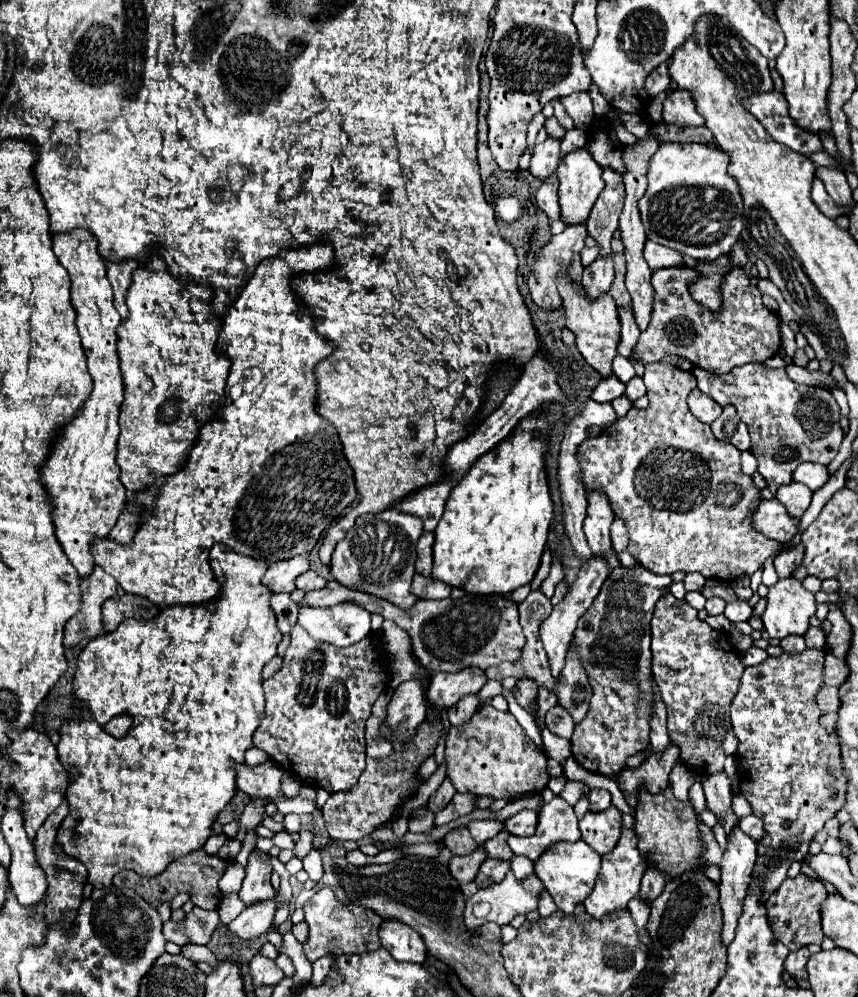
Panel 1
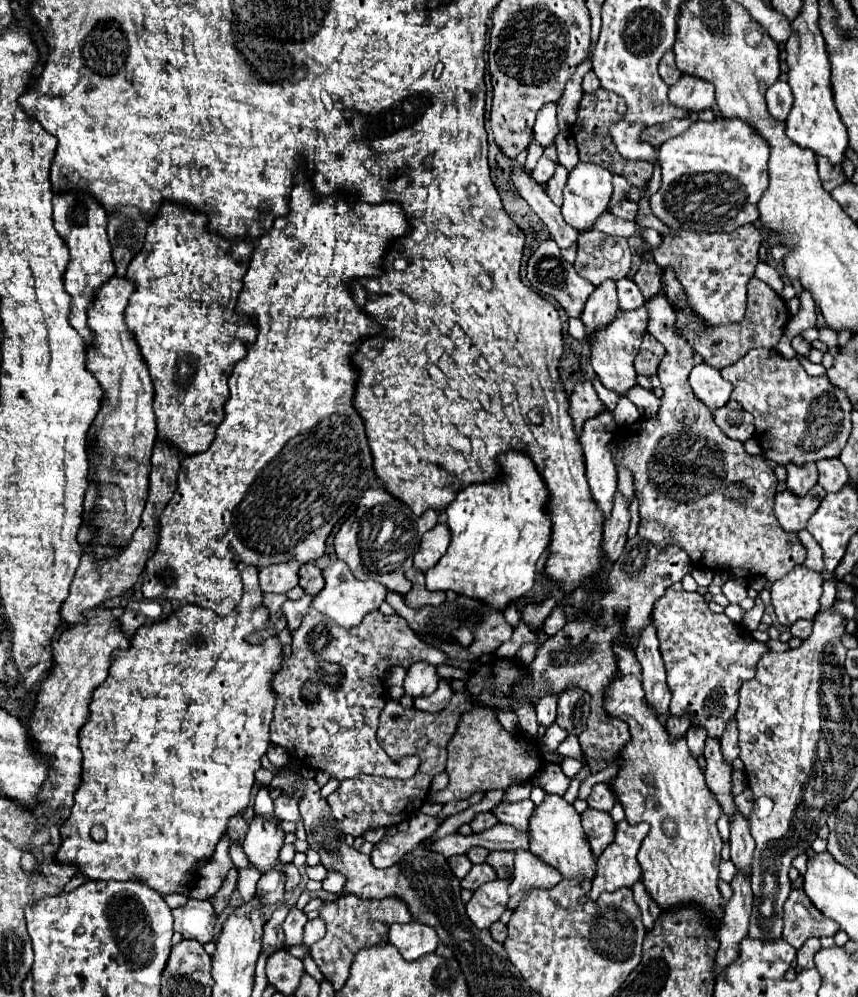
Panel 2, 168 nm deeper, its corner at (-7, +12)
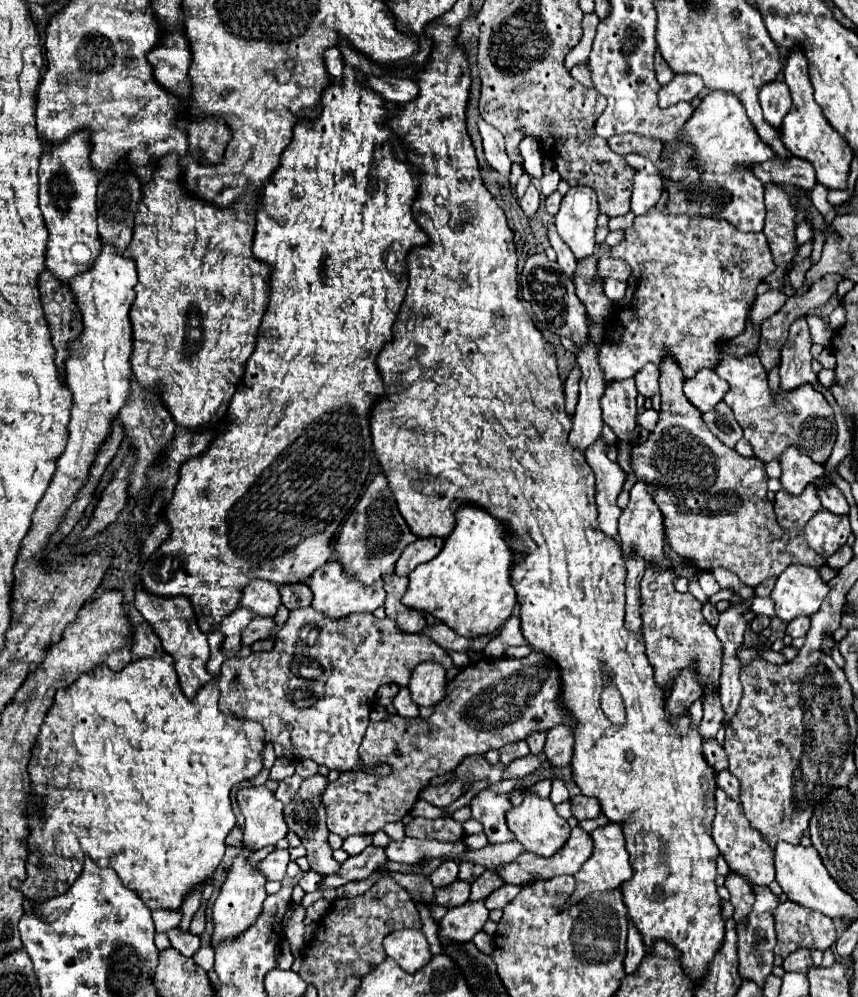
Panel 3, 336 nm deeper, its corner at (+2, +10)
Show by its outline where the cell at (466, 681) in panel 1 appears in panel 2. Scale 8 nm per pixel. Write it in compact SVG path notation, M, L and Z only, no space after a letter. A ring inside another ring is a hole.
M441 680L441 684L439 684L439 688L437 688L435 694L423 696L423 698L419 698L419 700L413 700L413 706L415 706L417 710L433 712L433 714L435 714L435 712L441 712L441 710L449 704L451 696L453 696L453 690L449 688L449 680Z

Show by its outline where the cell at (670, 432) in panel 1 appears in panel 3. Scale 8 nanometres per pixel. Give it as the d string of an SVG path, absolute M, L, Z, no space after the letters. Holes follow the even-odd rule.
M664 358L664 362L660 362L662 408L658 424L644 442L632 444L630 452L630 468L640 482L648 482L648 490L652 490L652 498L656 498L656 504L664 514L666 538L670 548L678 556L694 564L698 570L714 570L722 566L738 574L740 582L752 588L772 576L782 574L790 564L826 564L822 556L812 552L800 530L794 530L792 536L792 532L778 526L772 502L766 498L768 476L764 470L764 462L754 456L744 458L734 448L724 446L704 424L700 410L696 410L696 406L692 406L684 398L682 386L684 374L680 374L680 366L676 366L672 358Z

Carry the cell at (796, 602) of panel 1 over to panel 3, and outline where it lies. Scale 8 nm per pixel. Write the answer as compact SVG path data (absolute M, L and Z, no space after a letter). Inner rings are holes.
M788 566L778 576L770 594L776 616L790 622L798 616L814 614L828 594L828 584L822 582L818 570L812 566Z

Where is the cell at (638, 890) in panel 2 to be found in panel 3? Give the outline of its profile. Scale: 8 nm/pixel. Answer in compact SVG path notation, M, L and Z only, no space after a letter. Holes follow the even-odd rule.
M630 920L628 922L628 954L626 954L626 974L634 972L636 966L640 964L640 960L644 958L644 952L646 952L646 946L642 942L642 934L640 930L634 926L634 922Z

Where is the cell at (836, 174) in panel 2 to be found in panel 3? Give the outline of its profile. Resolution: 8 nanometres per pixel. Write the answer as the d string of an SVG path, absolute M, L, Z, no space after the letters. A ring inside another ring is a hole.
M792 156L786 164L778 158L766 160L760 166L754 166L754 174L764 184L792 184L804 190L812 190L816 186L816 174L808 160Z

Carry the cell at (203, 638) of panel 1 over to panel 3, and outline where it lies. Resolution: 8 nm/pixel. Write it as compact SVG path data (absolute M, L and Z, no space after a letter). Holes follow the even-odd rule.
M162 652L158 658L142 658L138 662L130 662L118 672L110 670L108 666L96 666L94 670L82 674L74 684L60 688L56 692L54 704L44 718L40 738L34 746L34 754L28 766L32 788L42 798L42 806L30 816L30 858L26 866L28 876L22 886L26 898L34 898L34 900L42 896L52 898L68 892L68 888L80 876L86 858L92 858L102 868L114 868L122 884L134 890L136 894L140 894L140 898L146 902L150 910L182 906L184 894L192 886L198 886L212 878L216 866L224 856L224 840L236 824L236 816L230 800L232 788L236 786L236 782L244 782L262 770L260 752L264 748L264 728L258 722L252 722L252 720L244 722L244 718L236 718L234 714L228 714L228 716L220 714L218 682L220 682L220 674L212 676L212 680L206 686L202 686L194 698L186 698L184 692L180 690L178 674L174 670L170 654ZM38 864L44 864L44 870L40 870Z

